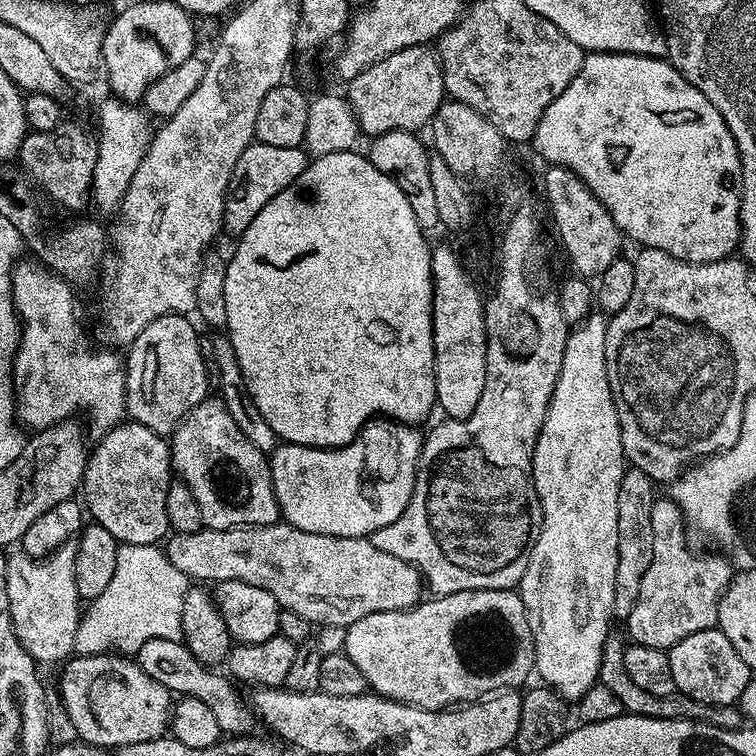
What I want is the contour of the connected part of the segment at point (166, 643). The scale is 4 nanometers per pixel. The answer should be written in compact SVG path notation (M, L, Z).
M154 638L143 644L135 652L134 660L139 666L162 686L168 688L170 693L181 697L197 696L206 706L210 706L214 718L218 718L218 726L224 734L248 734L253 731L252 720L254 713L244 700L235 692L233 681L227 675L219 676L218 671L205 666L196 660L187 645L180 640L168 638Z

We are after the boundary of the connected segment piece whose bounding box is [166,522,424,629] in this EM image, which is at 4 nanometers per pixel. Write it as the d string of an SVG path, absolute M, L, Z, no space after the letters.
M277 522L226 530L203 527L194 534L176 534L171 538L173 540L169 539L166 544L170 562L178 566L189 581L241 580L250 582L250 586L262 586L262 590L270 590L270 594L274 594L283 611L302 614L302 618L322 628L345 629L367 614L415 607L423 597L424 579L417 568L386 551L378 550L367 537L338 538L334 535L306 534L306 530Z

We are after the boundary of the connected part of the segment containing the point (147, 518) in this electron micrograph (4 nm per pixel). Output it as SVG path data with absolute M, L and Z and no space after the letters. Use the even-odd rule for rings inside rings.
M126 420L107 429L100 442L91 449L81 484L82 500L91 519L110 531L117 543L144 547L165 539L169 533L166 515L166 492L172 481L172 454L169 441L133 420Z

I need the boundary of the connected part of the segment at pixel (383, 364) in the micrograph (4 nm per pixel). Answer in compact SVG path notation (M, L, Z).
M359 151L339 152L317 156L306 171L286 190L279 192L254 222L235 241L232 257L227 257L226 268L226 335L238 354L238 366L246 378L250 398L270 422L270 430L281 441L290 444L305 444L311 448L343 448L360 435L369 420L391 418L393 421L413 426L423 425L436 402L436 355L434 354L434 330L432 329L432 248L429 237L418 226L406 194L389 178L370 163L367 155Z

